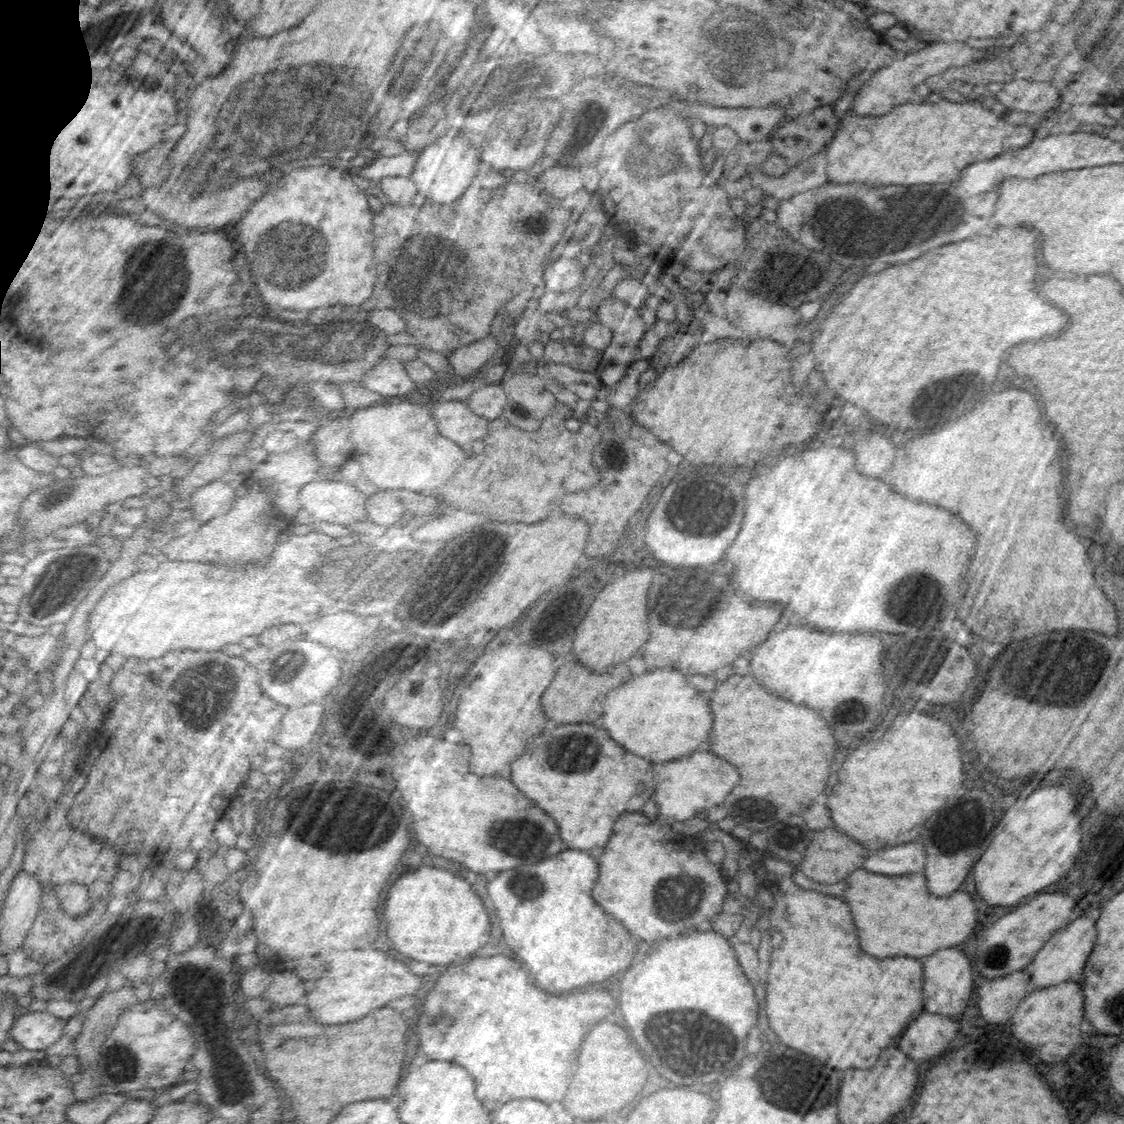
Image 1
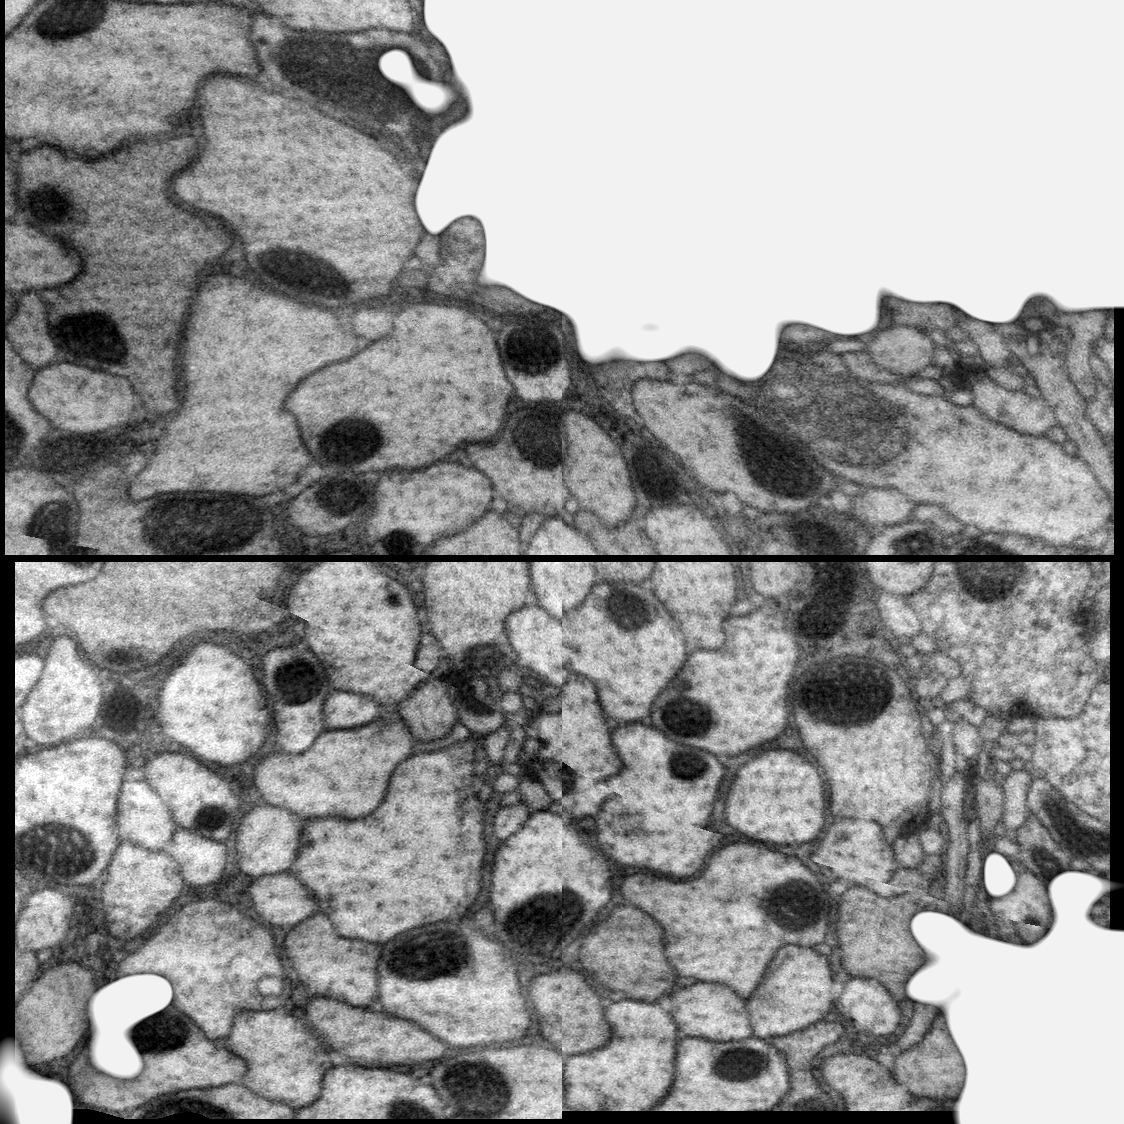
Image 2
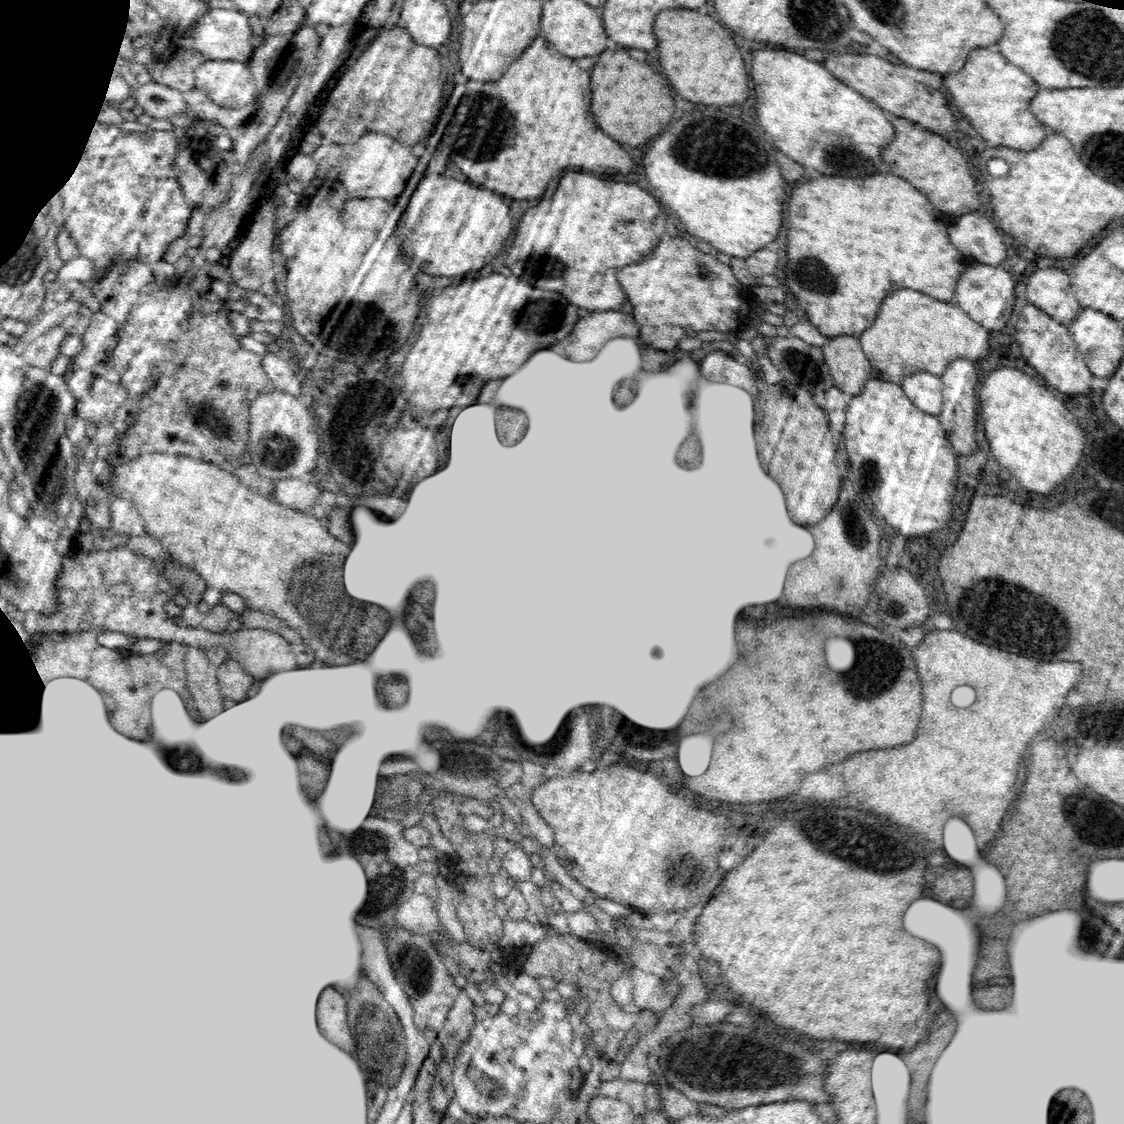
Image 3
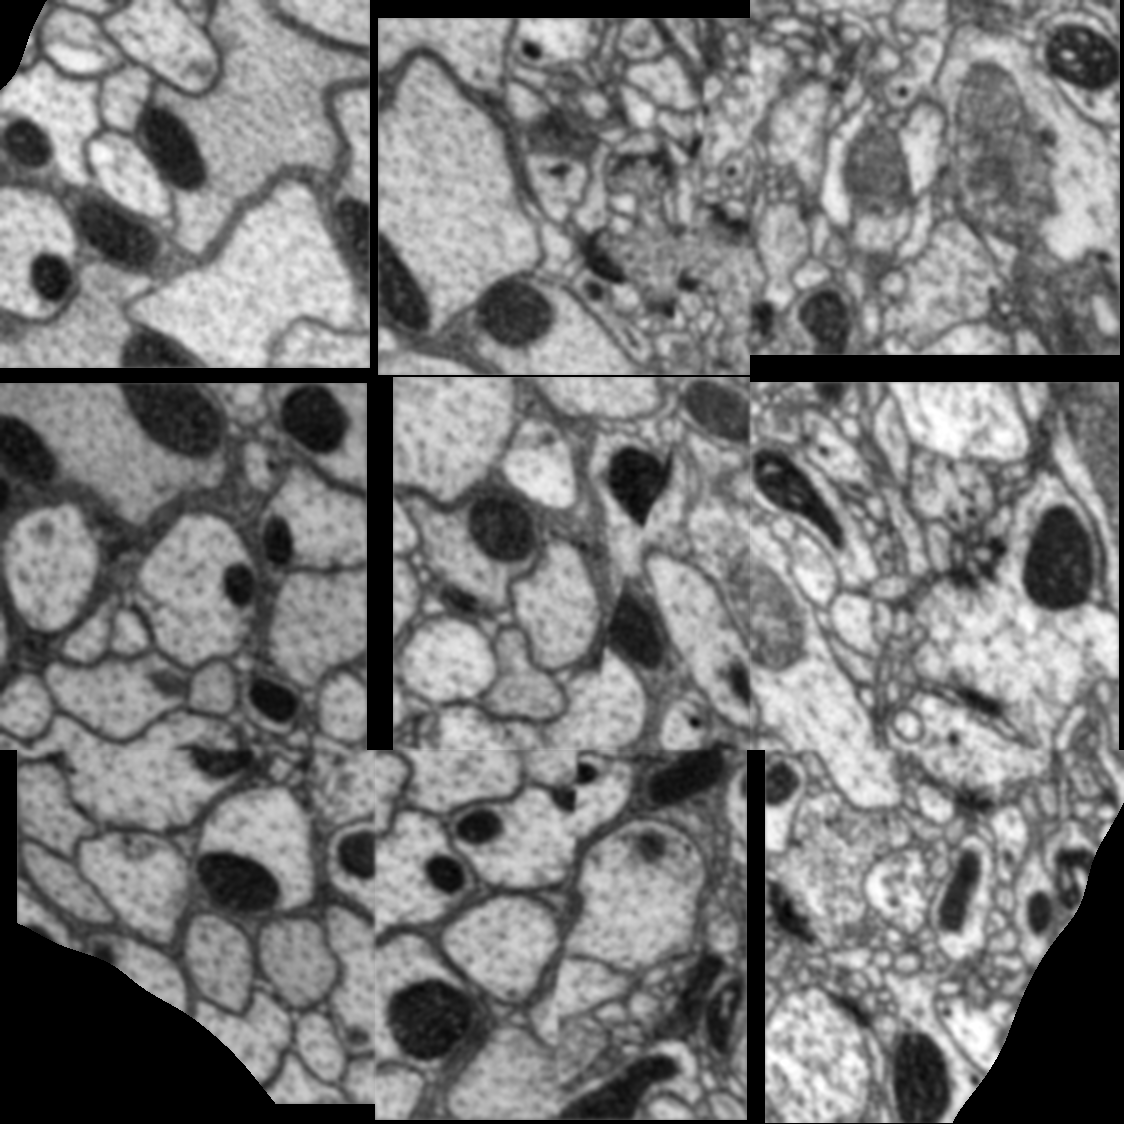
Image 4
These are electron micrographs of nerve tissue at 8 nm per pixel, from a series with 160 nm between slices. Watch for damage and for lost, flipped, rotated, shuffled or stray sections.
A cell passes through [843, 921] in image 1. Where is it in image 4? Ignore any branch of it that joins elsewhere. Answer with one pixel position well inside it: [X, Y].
[134, 774]

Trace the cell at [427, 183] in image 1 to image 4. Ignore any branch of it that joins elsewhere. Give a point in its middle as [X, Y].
[921, 136]

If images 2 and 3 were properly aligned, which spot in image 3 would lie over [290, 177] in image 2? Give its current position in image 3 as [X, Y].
[852, 951]

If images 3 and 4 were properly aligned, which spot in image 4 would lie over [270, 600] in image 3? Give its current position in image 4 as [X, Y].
[824, 666]

